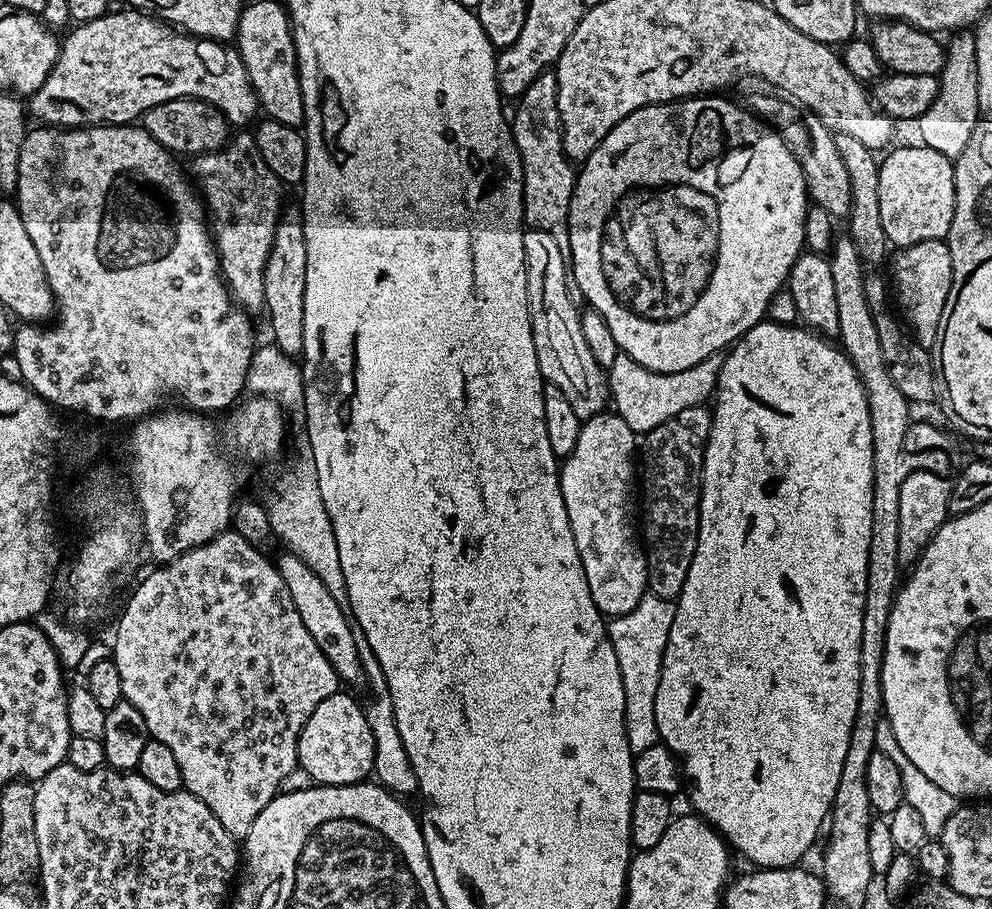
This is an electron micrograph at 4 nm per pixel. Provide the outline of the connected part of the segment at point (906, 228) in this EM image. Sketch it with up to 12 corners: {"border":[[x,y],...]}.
{"border":[[893,147],[880,160],[882,230],[897,249],[944,240],[953,161]]}

